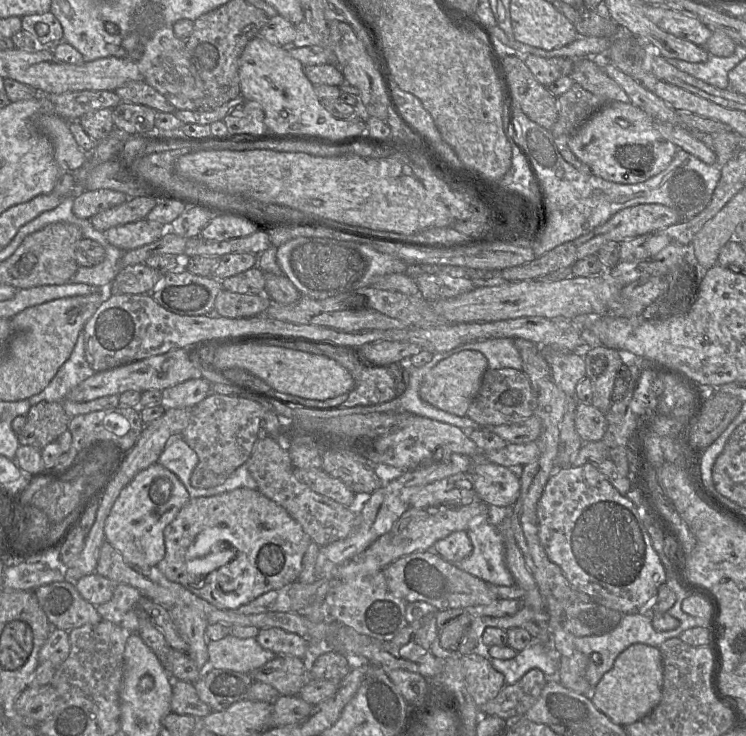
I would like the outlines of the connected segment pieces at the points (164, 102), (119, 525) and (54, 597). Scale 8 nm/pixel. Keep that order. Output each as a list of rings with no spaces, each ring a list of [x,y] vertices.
[[[144,80],[129,81],[115,90],[120,102],[141,104],[154,109],[157,112],[174,113],[176,108],[157,90]]]
[[[159,463],[139,472],[124,487],[115,501],[104,525],[104,537],[124,560],[141,568],[150,568],[165,556],[164,529],[190,501],[180,479]]]
[[[53,582],[36,588],[34,593],[54,628],[69,632],[102,621],[96,606],[86,601],[76,590],[75,582]]]

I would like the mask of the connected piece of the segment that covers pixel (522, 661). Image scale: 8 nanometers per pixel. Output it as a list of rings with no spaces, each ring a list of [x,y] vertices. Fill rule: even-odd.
[[[533,641],[509,660],[491,659],[491,664],[505,678],[506,685],[517,683],[529,670],[539,669],[547,677],[558,671],[558,658],[549,641]]]

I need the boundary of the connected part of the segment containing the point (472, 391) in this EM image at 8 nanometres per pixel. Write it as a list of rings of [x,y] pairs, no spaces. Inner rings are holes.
[[[463,351],[454,354],[439,362],[427,373],[420,386],[420,397],[442,411],[460,417],[466,416],[487,370],[487,359],[478,351]]]

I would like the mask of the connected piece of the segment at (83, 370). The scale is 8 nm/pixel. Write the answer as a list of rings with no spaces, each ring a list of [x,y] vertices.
[[[83,328],[68,360],[60,367],[49,385],[28,401],[31,406],[40,402],[63,402],[74,388],[95,373],[86,360]]]

